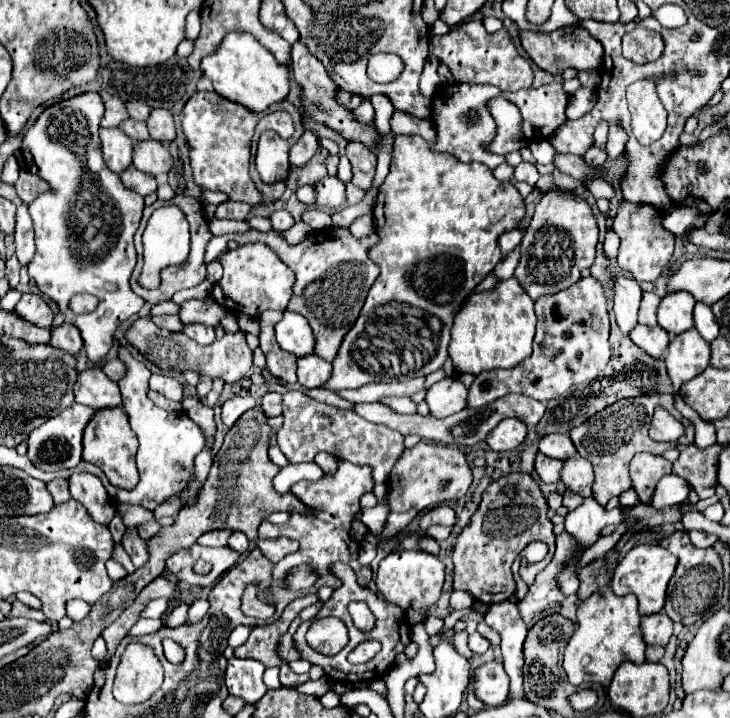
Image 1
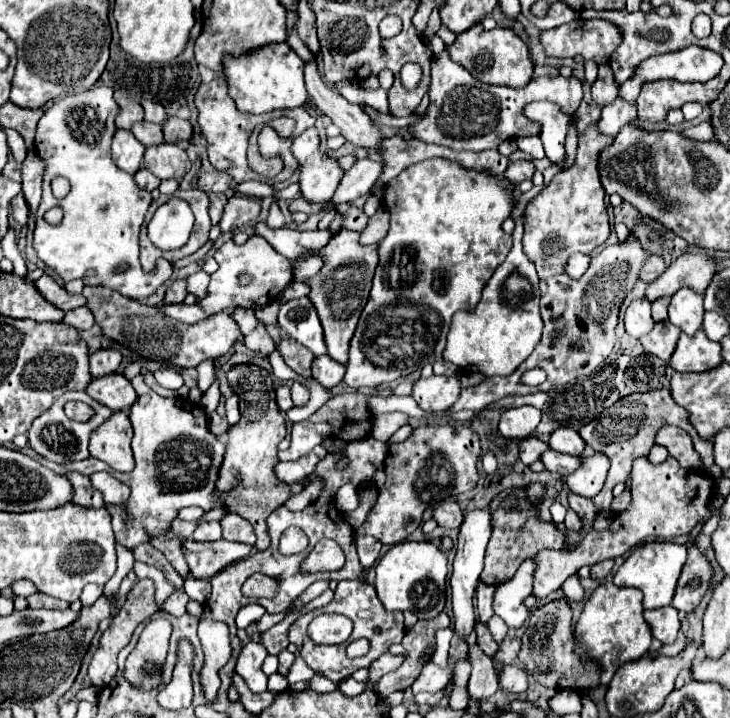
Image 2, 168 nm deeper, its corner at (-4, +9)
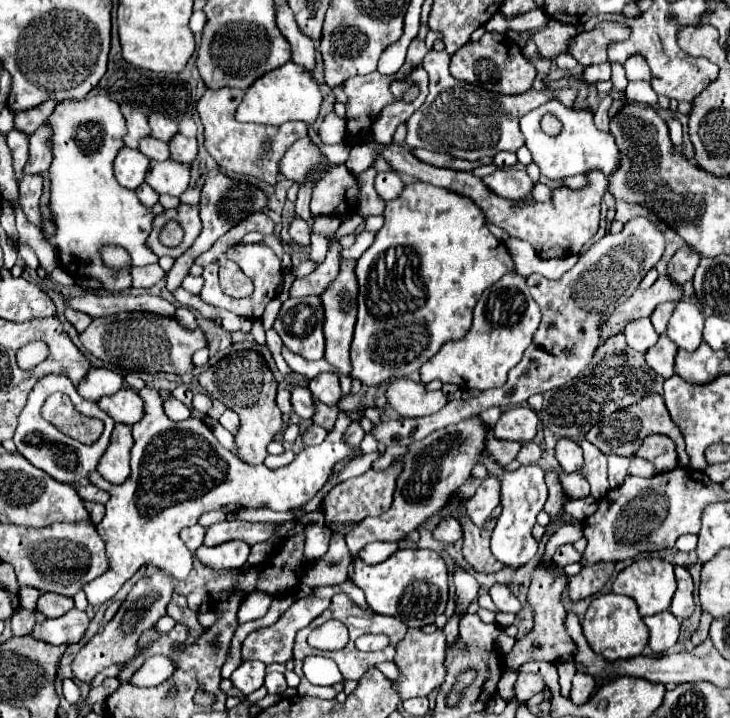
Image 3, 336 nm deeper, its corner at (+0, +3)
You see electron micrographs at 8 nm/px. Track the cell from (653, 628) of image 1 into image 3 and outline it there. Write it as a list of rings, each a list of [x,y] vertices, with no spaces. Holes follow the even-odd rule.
[[[662,611],[658,615],[650,615],[644,619],[646,627],[650,629],[650,649],[654,653],[664,653],[668,651],[680,633],[680,623],[670,611]]]

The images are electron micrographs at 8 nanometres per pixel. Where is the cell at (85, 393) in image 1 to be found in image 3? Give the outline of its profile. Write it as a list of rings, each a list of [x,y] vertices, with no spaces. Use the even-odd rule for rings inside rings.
[[[120,389],[114,395],[102,397],[98,401],[98,407],[108,413],[116,423],[126,423],[134,425],[134,421],[142,419],[142,399],[134,389]]]

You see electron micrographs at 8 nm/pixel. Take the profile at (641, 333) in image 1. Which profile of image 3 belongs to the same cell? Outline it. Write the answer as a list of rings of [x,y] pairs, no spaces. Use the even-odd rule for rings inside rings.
[[[664,333],[660,335],[658,343],[652,345],[644,355],[646,355],[646,363],[660,373],[662,377],[672,377],[674,375],[674,355],[676,355],[678,347],[670,341],[670,337]]]

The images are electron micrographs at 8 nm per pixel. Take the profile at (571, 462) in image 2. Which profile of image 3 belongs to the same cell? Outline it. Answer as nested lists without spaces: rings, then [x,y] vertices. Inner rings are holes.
[[[526,443],[518,453],[518,461],[522,465],[536,465],[540,457],[542,457],[542,449],[536,443]]]

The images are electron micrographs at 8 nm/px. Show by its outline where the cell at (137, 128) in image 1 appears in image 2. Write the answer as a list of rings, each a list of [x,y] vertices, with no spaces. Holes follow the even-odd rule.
[[[148,121],[136,123],[136,125],[132,127],[132,133],[134,133],[134,137],[136,137],[142,145],[146,145],[146,147],[164,143],[162,127],[160,127],[160,125],[156,125],[156,123],[148,123]]]

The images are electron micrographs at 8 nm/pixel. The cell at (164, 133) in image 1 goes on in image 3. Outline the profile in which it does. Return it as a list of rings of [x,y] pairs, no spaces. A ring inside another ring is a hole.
[[[178,133],[168,145],[170,145],[170,157],[174,161],[190,165],[196,159],[198,149],[196,149],[196,139],[194,137],[190,139],[190,137],[184,137],[184,135]]]

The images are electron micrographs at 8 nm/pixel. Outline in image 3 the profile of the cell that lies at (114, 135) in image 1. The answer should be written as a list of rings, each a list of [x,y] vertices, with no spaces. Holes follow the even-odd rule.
[[[122,147],[114,161],[114,175],[118,183],[126,189],[136,189],[144,183],[144,175],[148,171],[148,157],[142,155],[138,149]]]

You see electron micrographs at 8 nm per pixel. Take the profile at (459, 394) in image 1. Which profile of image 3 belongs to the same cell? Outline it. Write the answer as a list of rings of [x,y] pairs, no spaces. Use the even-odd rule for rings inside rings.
[[[408,377],[390,381],[386,399],[388,399],[388,405],[396,409],[402,417],[434,415],[448,403],[442,391],[426,391],[422,383],[416,383]]]

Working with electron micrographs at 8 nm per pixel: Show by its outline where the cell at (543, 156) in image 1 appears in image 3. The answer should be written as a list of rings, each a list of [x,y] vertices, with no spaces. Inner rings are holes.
[[[548,101],[546,105],[532,109],[520,119],[520,129],[526,137],[526,147],[530,149],[534,163],[540,167],[540,173],[548,179],[564,179],[568,175],[586,173],[592,169],[600,169],[604,175],[610,175],[614,171],[614,165],[618,165],[618,147],[614,143],[614,137],[610,133],[602,133],[594,127],[592,111],[590,109],[566,109],[558,101]],[[544,115],[554,115],[562,123],[562,131],[558,135],[548,135],[540,129],[540,121]]]

